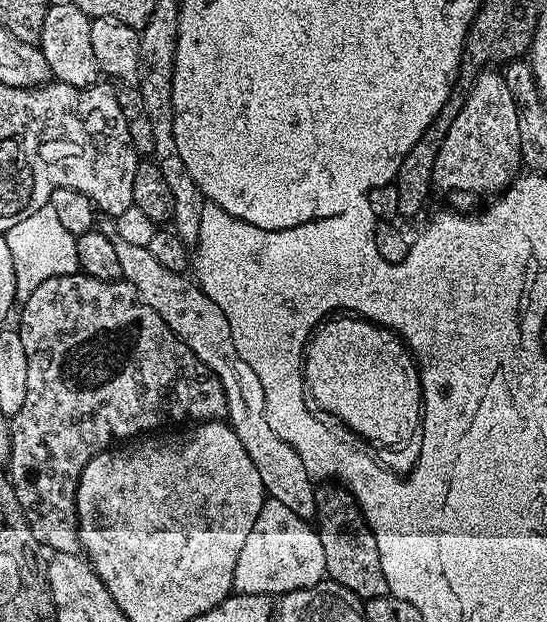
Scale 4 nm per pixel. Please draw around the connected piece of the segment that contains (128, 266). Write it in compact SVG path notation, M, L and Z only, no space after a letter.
M119 238L114 239L114 244L116 257L120 257L122 279L131 283L138 296L156 309L160 317L164 317L174 337L182 339L198 362L203 363L220 381L226 398L226 419L236 437L240 437L240 445L244 445L248 457L252 457L252 465L256 465L256 470L260 472L260 481L267 496L280 501L280 505L292 509L292 513L300 518L313 520L315 480L310 478L308 469L304 469L304 461L300 461L296 449L280 441L272 425L268 425L264 385L260 385L260 377L253 371L252 365L236 353L236 345L232 345L232 329L228 325L228 317L220 313L220 305L209 299L189 274L164 269L164 265L152 257L147 247L128 245L128 241Z

